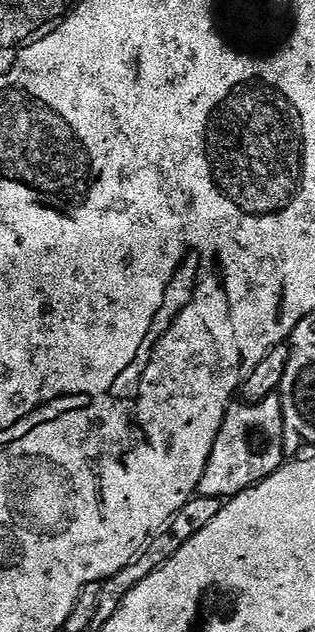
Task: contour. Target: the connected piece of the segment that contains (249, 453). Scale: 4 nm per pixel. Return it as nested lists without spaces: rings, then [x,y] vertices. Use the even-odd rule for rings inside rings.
[[[278,395],[265,398],[256,404],[232,403],[221,422],[217,442],[209,454],[205,474],[199,483],[198,495],[230,498],[260,484],[283,467],[283,407]]]

